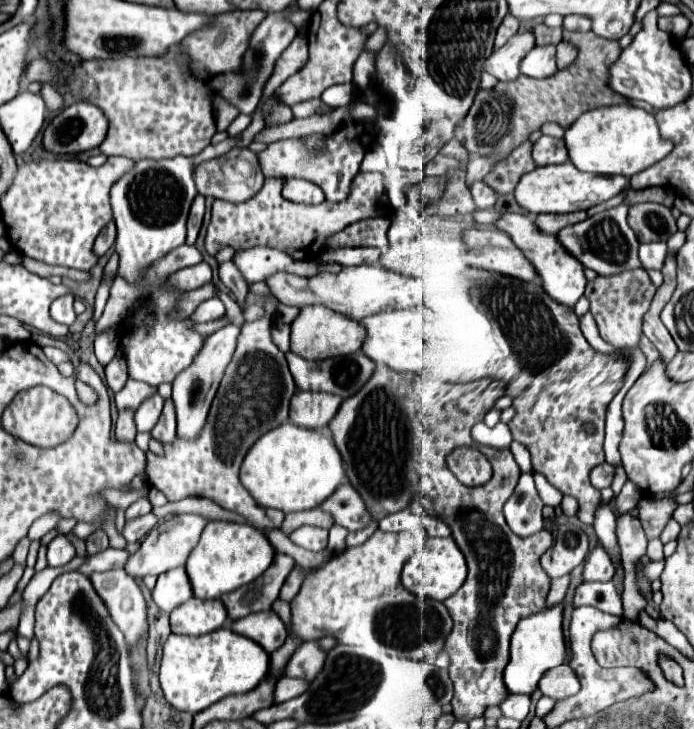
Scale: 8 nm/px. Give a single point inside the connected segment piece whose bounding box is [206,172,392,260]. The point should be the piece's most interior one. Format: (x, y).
(267, 219)

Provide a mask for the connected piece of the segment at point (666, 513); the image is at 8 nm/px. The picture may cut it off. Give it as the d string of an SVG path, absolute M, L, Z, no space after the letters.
M642 496L638 502L638 516L644 526L646 538L658 538L666 522L670 520L672 512L676 508L676 502L672 498L652 498L652 496Z

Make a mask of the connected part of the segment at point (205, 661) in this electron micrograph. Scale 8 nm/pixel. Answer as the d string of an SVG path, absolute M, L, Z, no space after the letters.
M218 628L204 636L180 636L170 634L164 644L164 656L160 666L160 686L170 706L180 712L202 712L214 702L254 690L268 674L270 656L246 636L232 632L230 628Z

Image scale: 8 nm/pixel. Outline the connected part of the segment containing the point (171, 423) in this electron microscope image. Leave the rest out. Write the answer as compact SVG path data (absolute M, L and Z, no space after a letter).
M172 400L164 402L162 416L160 416L158 424L152 428L152 438L156 438L162 444L172 442L176 438L176 416L174 416L174 404L172 404Z

